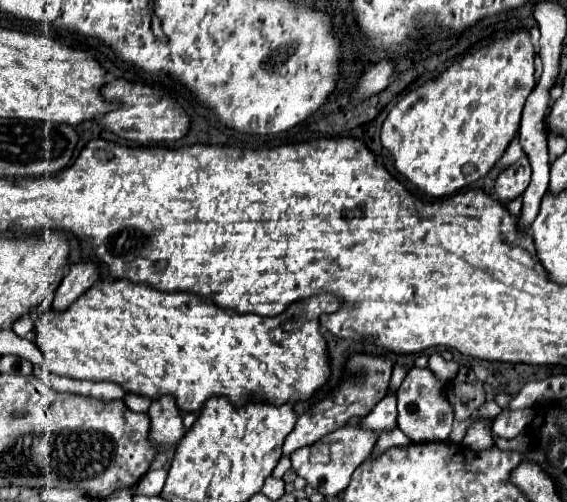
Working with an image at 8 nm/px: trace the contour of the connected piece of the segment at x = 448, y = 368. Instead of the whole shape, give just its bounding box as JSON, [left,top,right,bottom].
[429,355,457,383]

